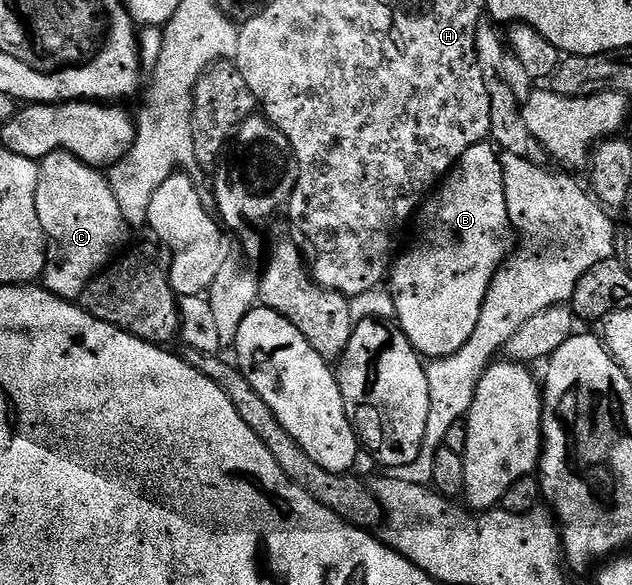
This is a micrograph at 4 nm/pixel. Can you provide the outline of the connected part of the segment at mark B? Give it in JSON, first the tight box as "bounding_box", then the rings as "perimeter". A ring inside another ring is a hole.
{"bounding_box":[390,143,510,361],"perimeter":[[[491,143],[470,146],[470,150],[466,150],[466,154],[458,158],[435,195],[419,209],[420,233],[417,234],[412,248],[395,257],[394,267],[390,272],[390,291],[398,320],[416,351],[429,361],[447,361],[448,357],[460,352],[468,340],[473,339],[474,333],[480,328],[484,295],[488,293],[496,271],[505,263],[504,239],[508,232],[510,236],[510,221],[500,158],[501,153]]]}

